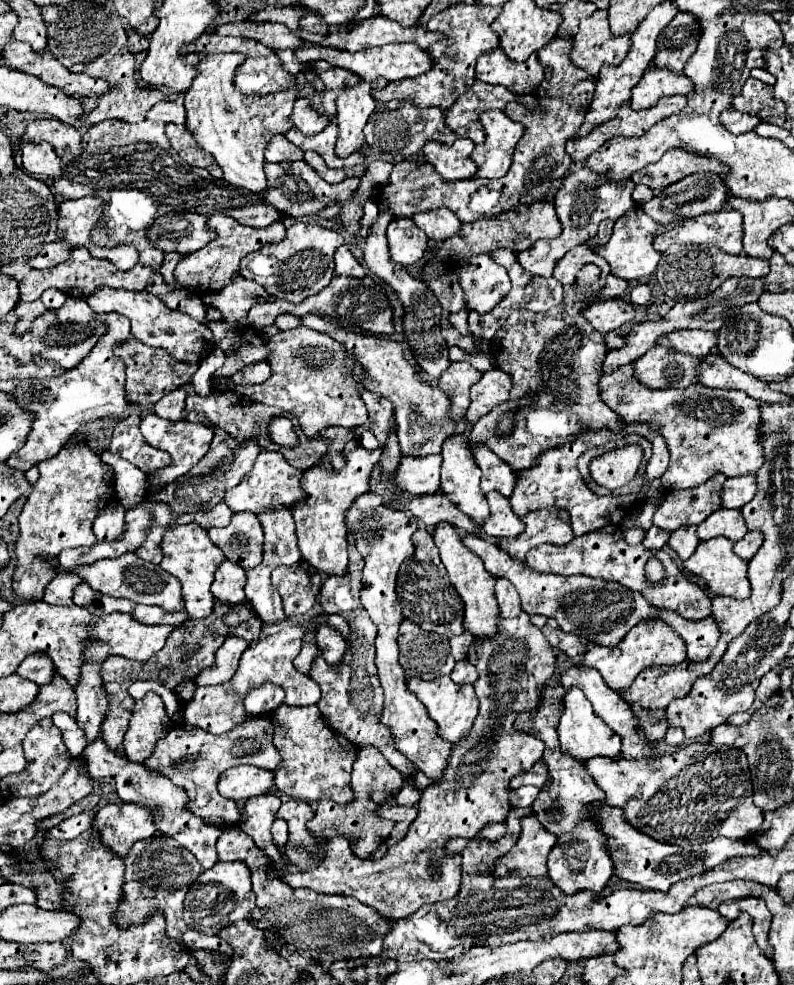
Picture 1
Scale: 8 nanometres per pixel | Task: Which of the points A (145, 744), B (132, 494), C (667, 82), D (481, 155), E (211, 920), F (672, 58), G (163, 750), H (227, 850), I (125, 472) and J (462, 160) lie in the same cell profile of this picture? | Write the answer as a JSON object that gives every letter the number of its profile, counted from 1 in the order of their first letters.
{"A":1,"B":2,"C":3,"D":4,"E":5,"F":6,"G":7,"H":8,"I":2,"J":9}

